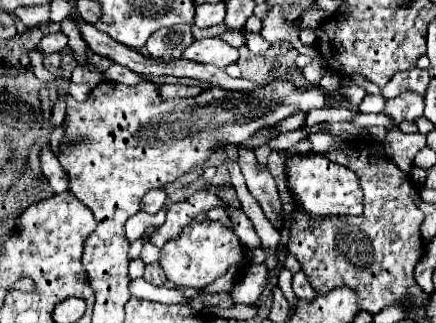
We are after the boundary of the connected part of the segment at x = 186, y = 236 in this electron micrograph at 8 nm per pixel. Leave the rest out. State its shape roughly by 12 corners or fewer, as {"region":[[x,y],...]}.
{"region":[[192,222],[160,252],[176,286],[204,288],[244,262],[220,222]]}

